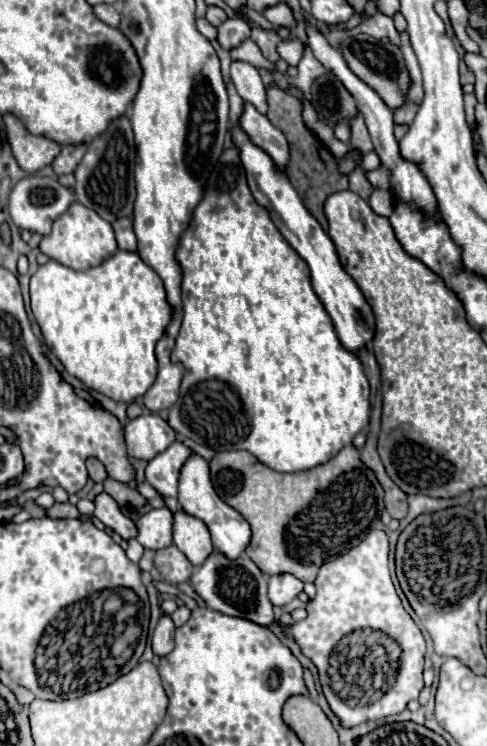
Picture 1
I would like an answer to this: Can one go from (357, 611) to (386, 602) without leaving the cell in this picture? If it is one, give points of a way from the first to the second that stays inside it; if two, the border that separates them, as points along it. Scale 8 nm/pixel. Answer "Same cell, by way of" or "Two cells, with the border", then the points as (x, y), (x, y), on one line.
Same cell, by way of (372, 603)

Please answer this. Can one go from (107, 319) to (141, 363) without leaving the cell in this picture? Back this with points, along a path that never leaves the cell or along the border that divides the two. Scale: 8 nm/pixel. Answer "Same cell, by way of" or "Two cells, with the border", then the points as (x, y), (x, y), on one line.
Same cell, by way of (128, 336)

